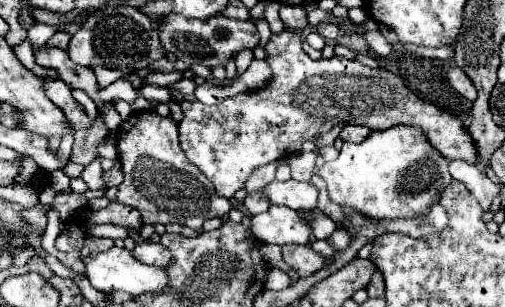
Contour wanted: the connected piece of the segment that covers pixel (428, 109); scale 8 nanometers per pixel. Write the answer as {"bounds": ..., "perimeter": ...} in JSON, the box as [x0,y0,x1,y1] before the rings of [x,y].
{"bounds":[178,30,478,198],"perimeter":[[[282,30],[278,34],[272,34],[266,52],[268,52],[268,66],[272,68],[272,80],[268,82],[266,88],[256,90],[256,92],[246,92],[246,94],[236,94],[234,98],[226,98],[224,102],[216,106],[204,106],[202,102],[182,102],[182,112],[184,120],[178,124],[180,128],[180,144],[188,160],[204,172],[206,178],[210,178],[216,186],[216,192],[224,198],[232,198],[236,190],[244,186],[248,180],[252,168],[288,158],[290,154],[298,152],[306,140],[312,140],[318,146],[330,146],[338,138],[340,130],[346,124],[360,124],[368,126],[370,130],[386,130],[396,124],[406,124],[406,126],[420,126],[426,130],[428,140],[434,144],[438,152],[442,152],[444,158],[448,160],[464,160],[468,164],[478,164],[478,154],[474,148],[474,140],[468,134],[468,130],[462,126],[462,122],[452,116],[446,110],[440,110],[438,106],[424,102],[416,94],[412,94],[400,76],[384,70],[384,68],[368,68],[362,66],[356,60],[348,58],[330,58],[330,60],[312,60],[304,50],[302,50],[302,38],[300,34],[292,30]]]}

